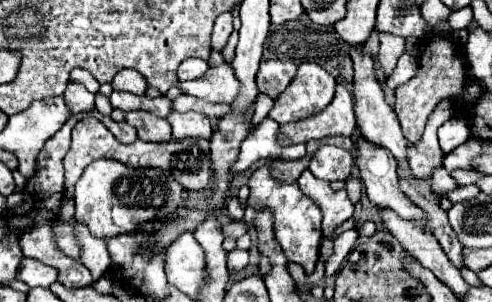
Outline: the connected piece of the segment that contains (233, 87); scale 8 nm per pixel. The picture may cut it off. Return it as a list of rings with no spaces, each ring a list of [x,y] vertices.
[[[222,64],[216,68],[208,68],[200,78],[178,82],[182,94],[214,102],[214,104],[232,104],[238,96],[240,82],[234,78],[234,70],[230,64]]]

